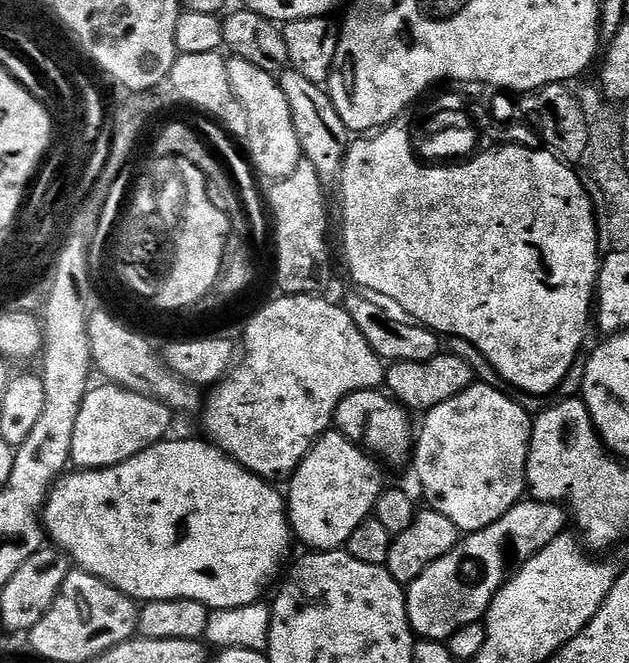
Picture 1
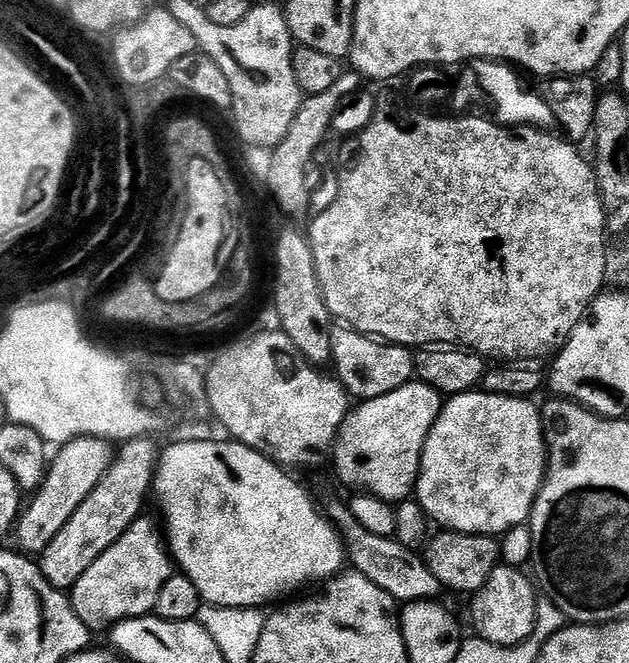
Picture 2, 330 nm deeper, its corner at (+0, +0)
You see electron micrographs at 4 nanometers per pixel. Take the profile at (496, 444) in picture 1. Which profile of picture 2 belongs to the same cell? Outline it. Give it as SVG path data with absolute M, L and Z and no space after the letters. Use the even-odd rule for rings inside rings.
M483 390L463 392L445 403L426 438L414 493L433 525L440 524L436 526L449 532L500 538L511 528L529 523L536 495L548 471L548 445L544 442L541 409L532 403L522 396L499 396Z

